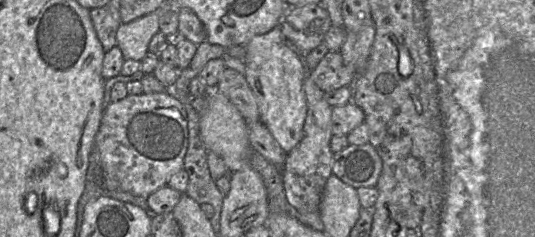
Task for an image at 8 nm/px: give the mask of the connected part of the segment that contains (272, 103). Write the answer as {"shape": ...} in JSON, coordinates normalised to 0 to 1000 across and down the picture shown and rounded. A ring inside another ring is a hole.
{"shape":[[[525,101],[497,143],[473,156],[458,190],[458,207],[458,329],[479,414],[486,511],[503,544],[525,624],[538,646],[563,595],[574,485],[568,338],[576,300],[566,232],[533,160]]]}

